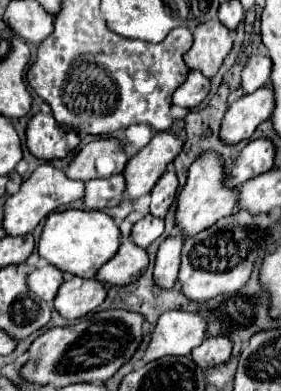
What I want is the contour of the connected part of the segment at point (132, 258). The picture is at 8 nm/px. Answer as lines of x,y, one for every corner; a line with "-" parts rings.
133,211
129,213
123,223
121,223
121,247
117,251
117,255
107,261
107,265
103,265
99,269
99,281
103,281
105,285
127,285
135,279
139,279
139,275
143,275
143,271
149,265
149,255
143,247
135,245
131,241
131,227
143,219
141,213

